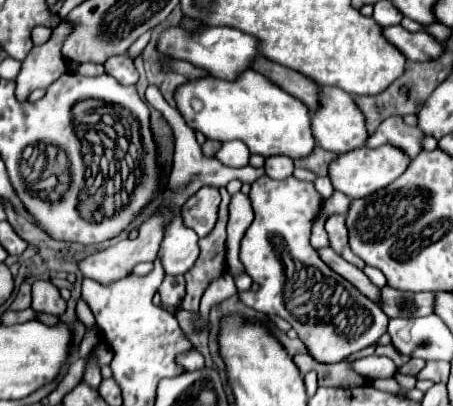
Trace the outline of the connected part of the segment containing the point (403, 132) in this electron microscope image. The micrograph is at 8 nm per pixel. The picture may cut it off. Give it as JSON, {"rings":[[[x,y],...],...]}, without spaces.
{"rings":[[[390,116],[388,120],[384,120],[378,130],[368,138],[366,146],[368,148],[378,148],[384,144],[396,146],[400,148],[410,160],[416,158],[416,154],[420,154],[422,142],[424,142],[424,132],[420,128],[412,128],[408,126],[400,116]]]}

